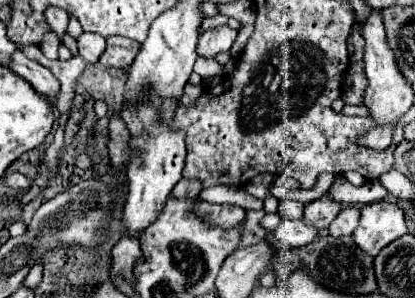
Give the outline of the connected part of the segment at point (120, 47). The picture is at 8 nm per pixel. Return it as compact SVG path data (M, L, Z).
M111 35L107 37L107 47L99 57L99 63L105 67L121 69L121 67L127 67L127 63L131 63L137 53L139 53L139 43L127 37Z

